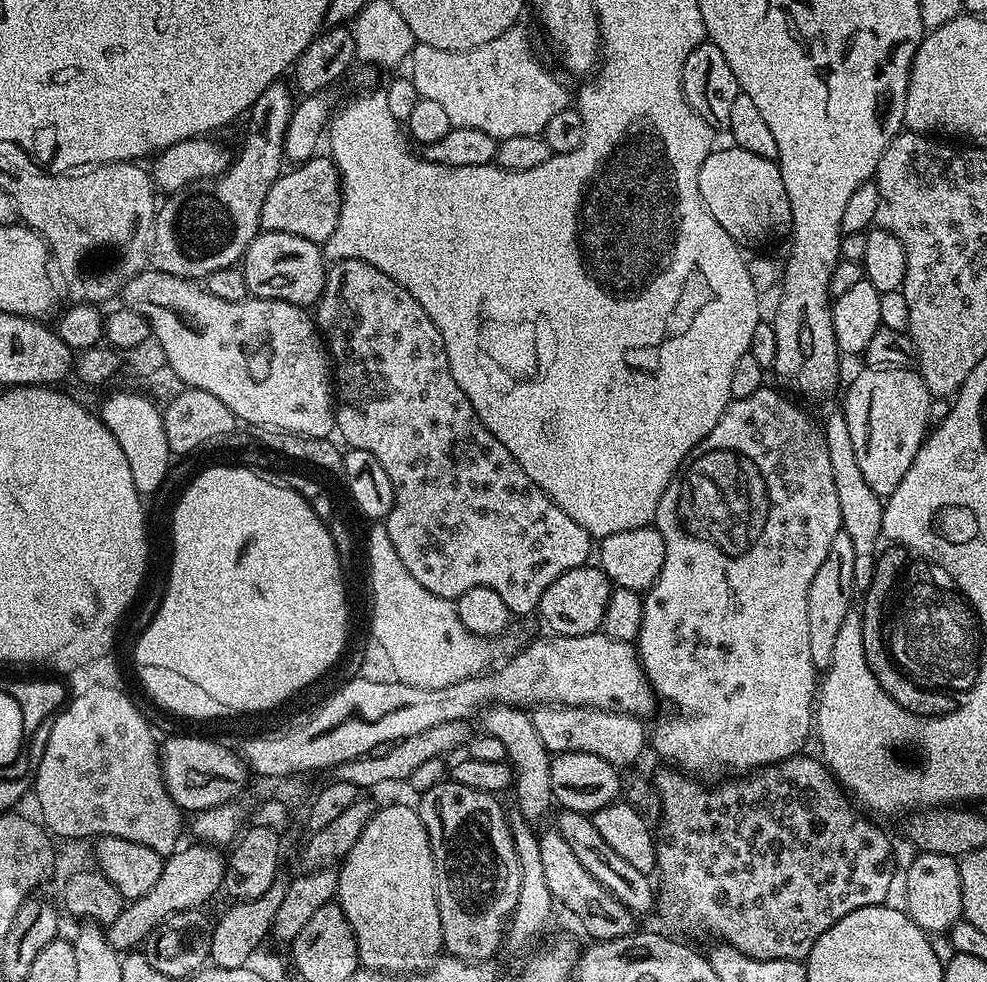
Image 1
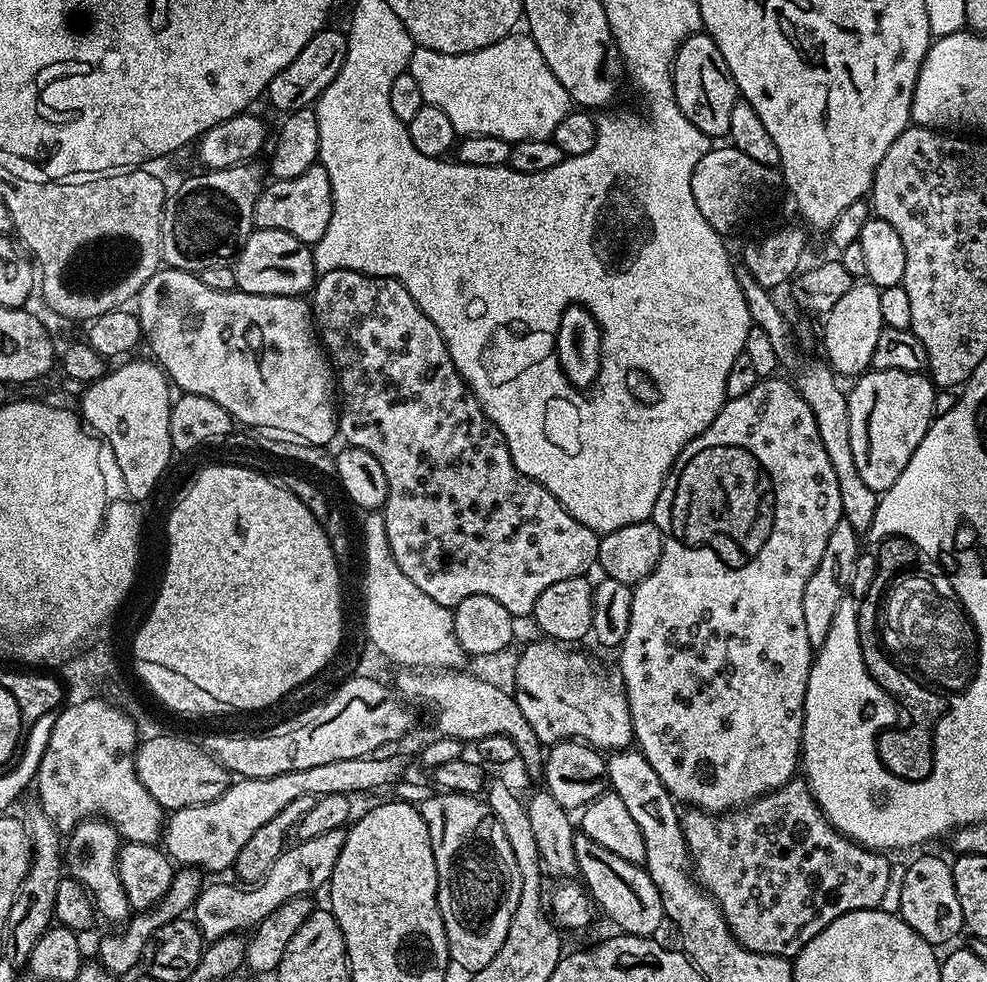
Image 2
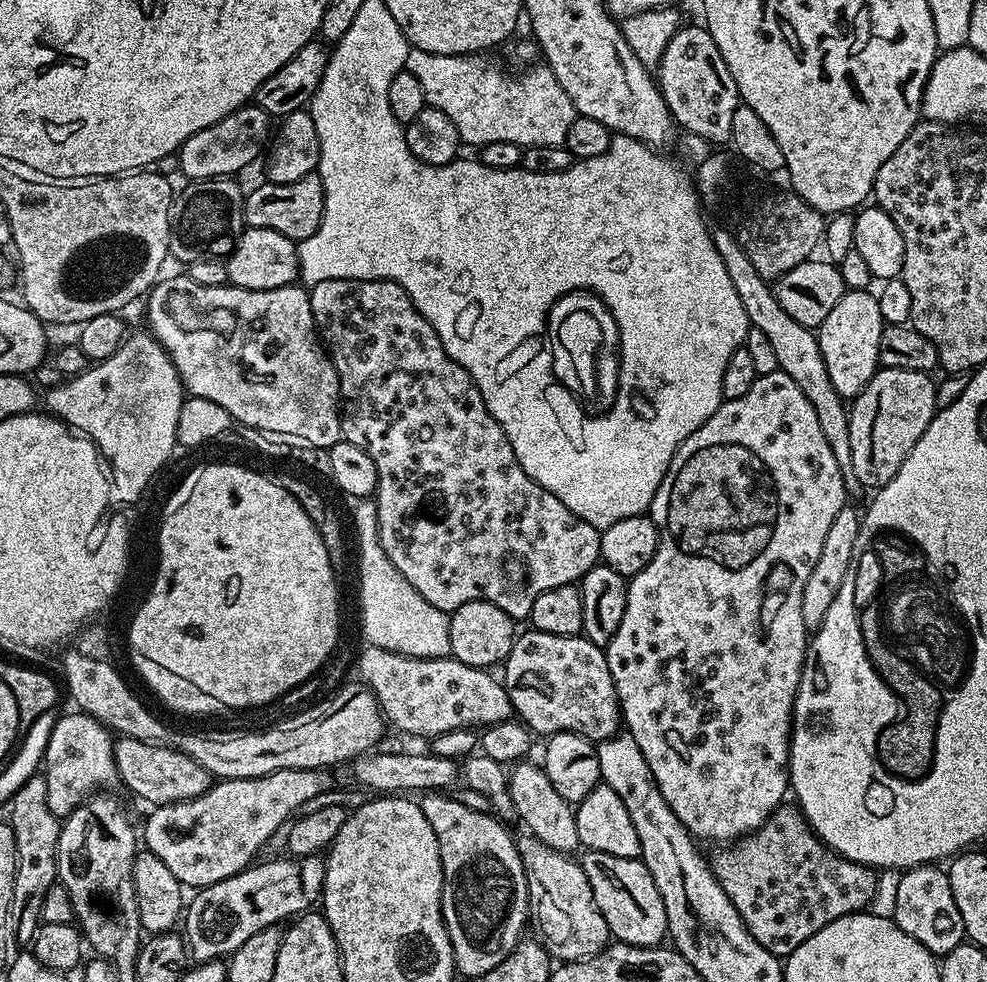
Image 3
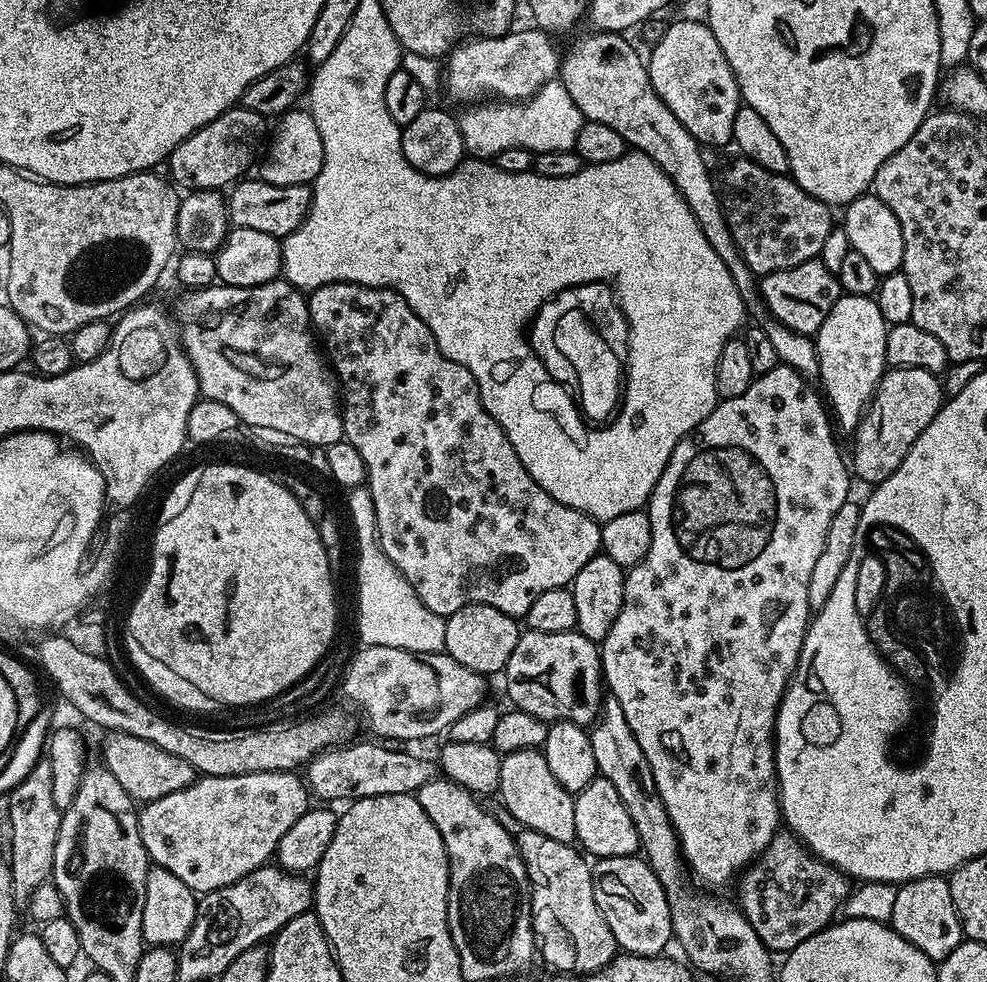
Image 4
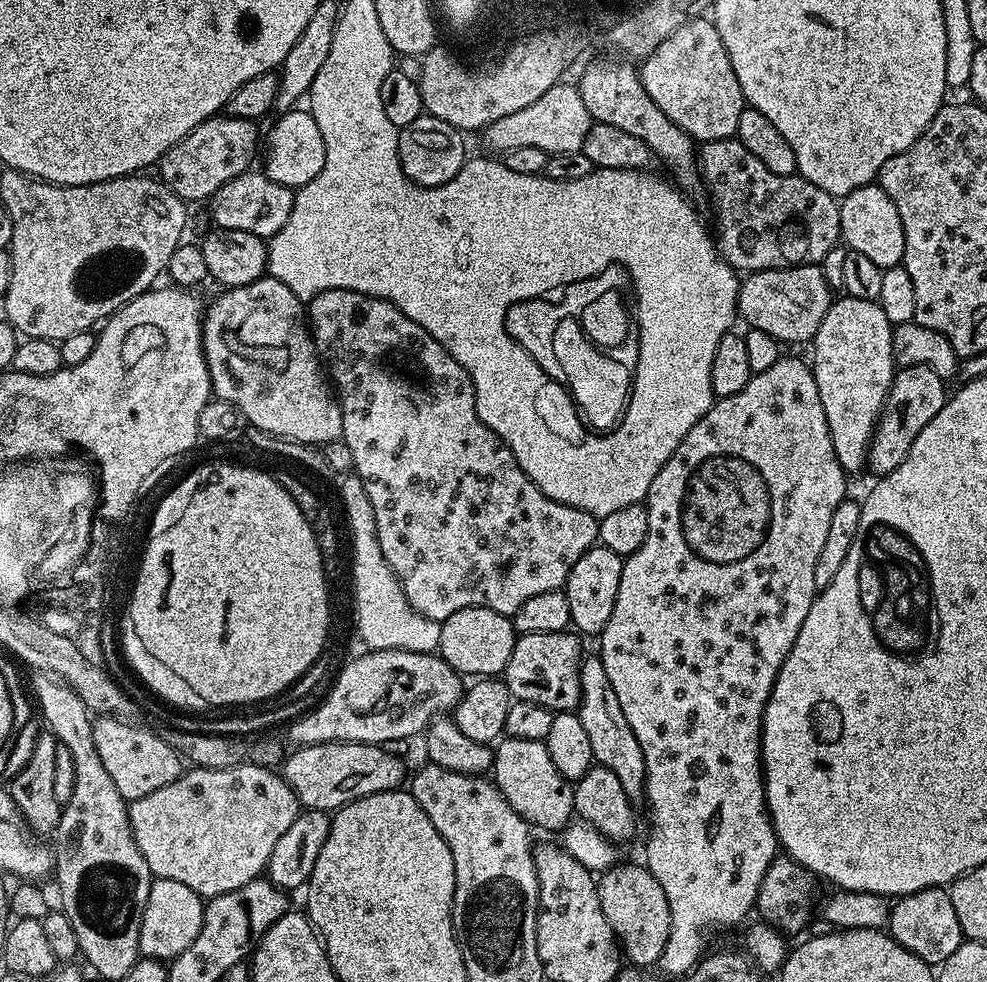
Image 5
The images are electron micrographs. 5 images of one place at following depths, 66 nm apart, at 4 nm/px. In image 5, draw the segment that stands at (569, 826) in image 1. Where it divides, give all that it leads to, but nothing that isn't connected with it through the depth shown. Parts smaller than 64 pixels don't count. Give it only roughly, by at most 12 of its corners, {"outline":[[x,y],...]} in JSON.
{"outline":[[620,862],[596,889],[623,955],[655,965],[672,925],[647,867]]}

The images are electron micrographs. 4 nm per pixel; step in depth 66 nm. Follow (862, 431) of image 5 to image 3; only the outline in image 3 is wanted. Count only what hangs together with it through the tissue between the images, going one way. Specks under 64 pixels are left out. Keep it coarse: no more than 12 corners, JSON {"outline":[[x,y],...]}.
{"outline":[[848,290],[818,329],[834,389],[855,398],[878,370],[876,296]]}

